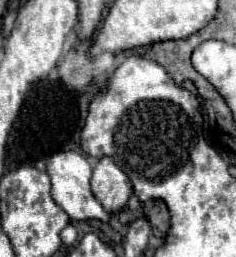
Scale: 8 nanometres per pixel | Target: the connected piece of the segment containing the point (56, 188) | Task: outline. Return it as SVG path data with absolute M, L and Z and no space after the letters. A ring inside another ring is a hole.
M57 152L49 158L47 164L47 174L51 176L51 196L53 200L69 214L71 220L83 220L83 218L95 218L101 222L109 222L111 220L111 212L107 212L101 202L93 196L91 190L91 174L93 168L89 164L89 160L77 152Z

